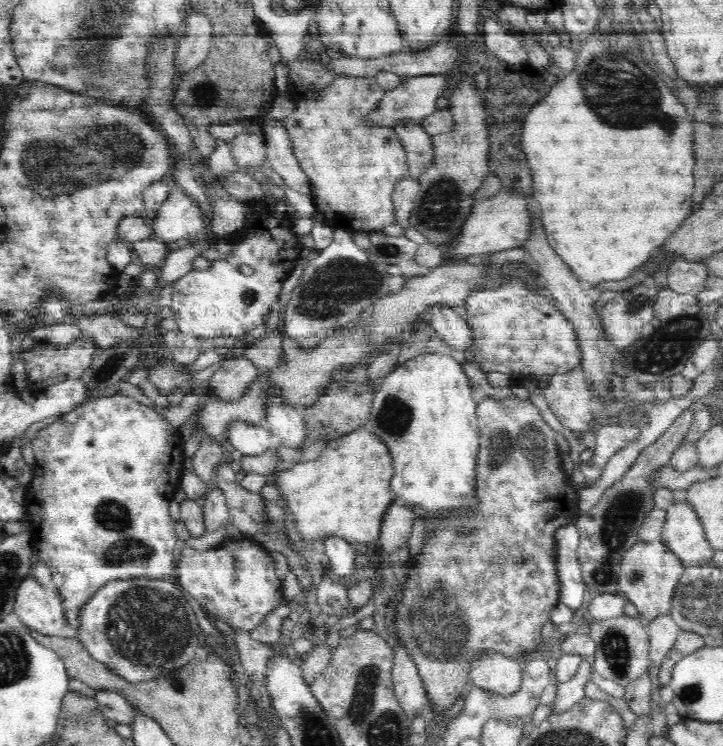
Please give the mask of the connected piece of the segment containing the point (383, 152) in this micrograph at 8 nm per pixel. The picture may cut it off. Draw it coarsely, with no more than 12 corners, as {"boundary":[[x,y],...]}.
{"boundary":[[336,78],[281,122],[333,229],[396,223],[409,174],[387,91]]}

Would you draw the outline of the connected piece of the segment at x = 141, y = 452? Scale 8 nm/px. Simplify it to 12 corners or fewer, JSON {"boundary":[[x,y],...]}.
{"boundary":[[124,393],[31,442],[36,560],[69,634],[174,579],[180,429]]}

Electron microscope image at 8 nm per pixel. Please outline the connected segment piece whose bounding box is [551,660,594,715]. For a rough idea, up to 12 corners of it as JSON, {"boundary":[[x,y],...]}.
{"boundary":[[583,660],[578,672],[557,684],[553,714],[568,712],[584,698],[593,665]]}

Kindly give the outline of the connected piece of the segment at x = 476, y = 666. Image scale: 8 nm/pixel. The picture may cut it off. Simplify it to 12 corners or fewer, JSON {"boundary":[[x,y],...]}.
{"boundary":[[486,651],[469,683],[502,696],[521,685],[523,662]]}

